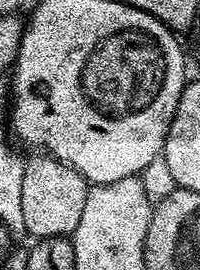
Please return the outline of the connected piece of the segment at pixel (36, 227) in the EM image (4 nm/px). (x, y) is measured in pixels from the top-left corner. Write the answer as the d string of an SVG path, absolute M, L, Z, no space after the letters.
M42 152L34 157L38 158L29 159L23 168L21 207L24 208L26 233L34 240L72 236L76 224L80 224L84 200L88 200L90 186L86 177L49 153Z

